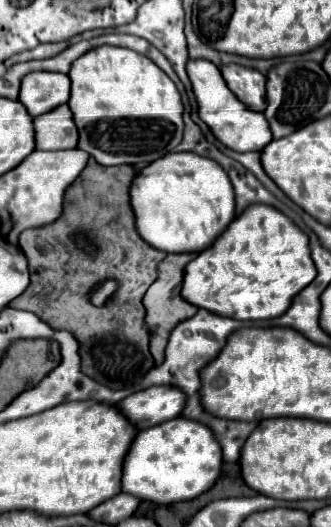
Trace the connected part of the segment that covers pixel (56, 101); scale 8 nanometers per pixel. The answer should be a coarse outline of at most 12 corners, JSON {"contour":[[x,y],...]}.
{"contour":[[29,72],[19,102],[35,118],[69,100],[69,78]]}

